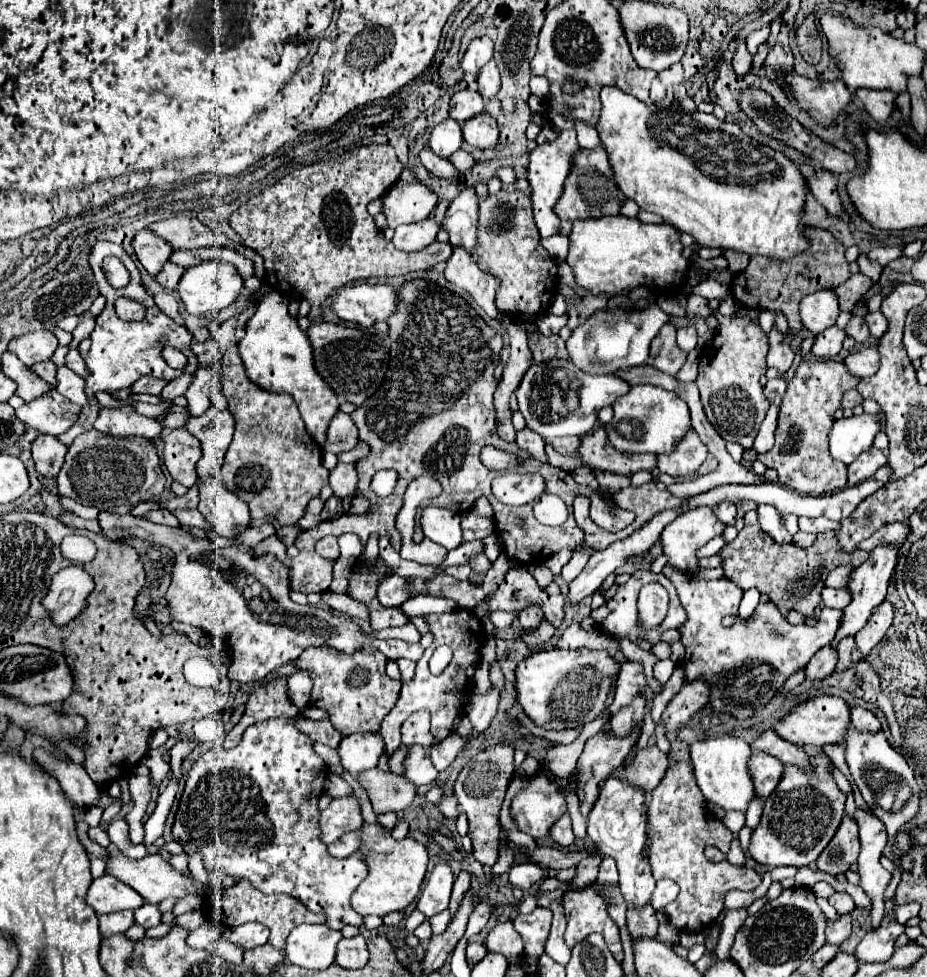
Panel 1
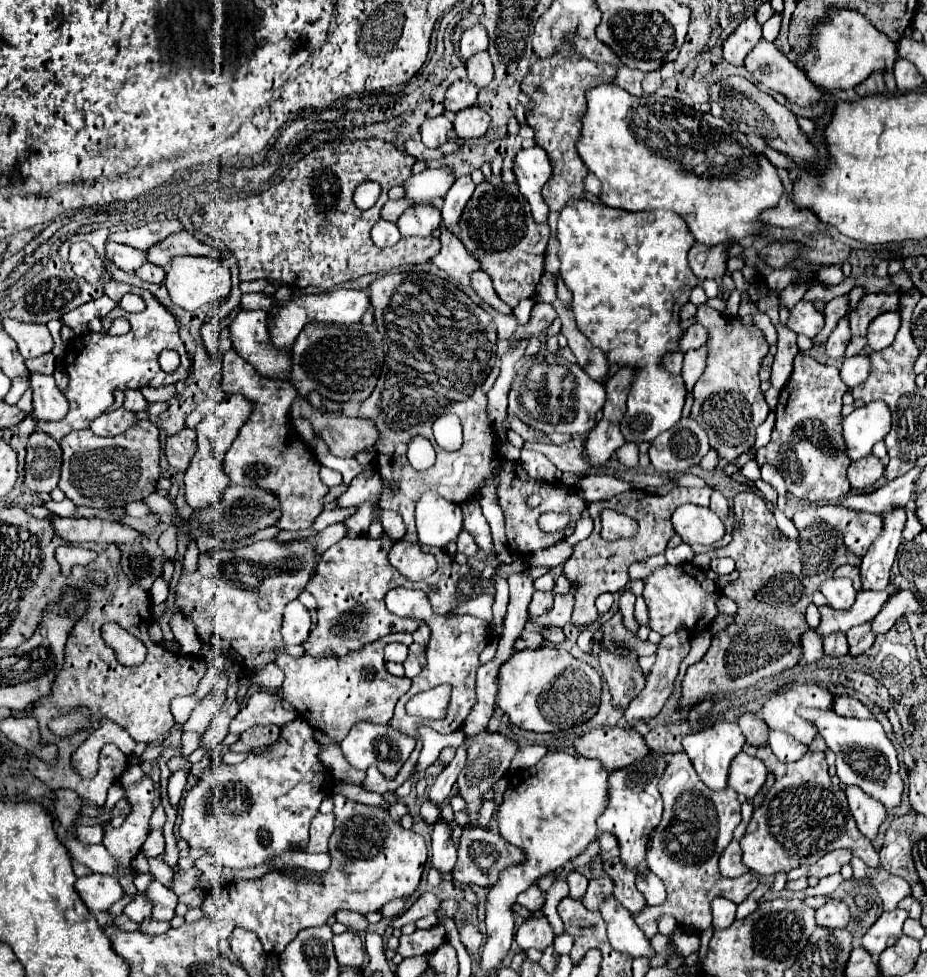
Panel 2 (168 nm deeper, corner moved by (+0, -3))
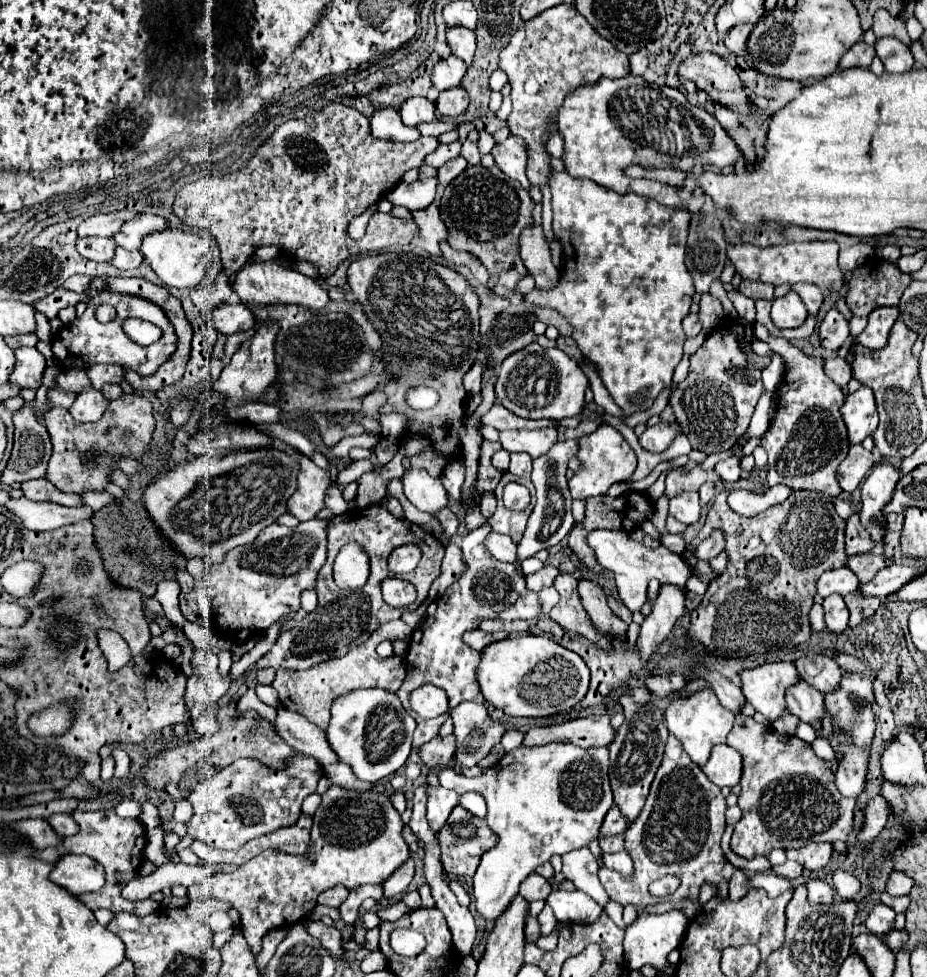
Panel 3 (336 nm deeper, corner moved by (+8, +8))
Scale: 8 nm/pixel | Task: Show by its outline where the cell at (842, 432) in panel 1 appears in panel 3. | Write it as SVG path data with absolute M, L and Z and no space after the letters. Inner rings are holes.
M866 386L856 390L854 394L848 394L840 412L842 412L842 418L848 428L850 444L860 444L878 426L878 412L876 412L874 394Z

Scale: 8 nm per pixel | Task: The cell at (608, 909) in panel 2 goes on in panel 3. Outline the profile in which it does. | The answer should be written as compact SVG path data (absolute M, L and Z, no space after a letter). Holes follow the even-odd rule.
M578 848L562 856L562 874L574 882L576 890L592 896L594 902L598 902L602 908L606 908L610 896L606 894L604 886L598 880L598 860L588 848Z

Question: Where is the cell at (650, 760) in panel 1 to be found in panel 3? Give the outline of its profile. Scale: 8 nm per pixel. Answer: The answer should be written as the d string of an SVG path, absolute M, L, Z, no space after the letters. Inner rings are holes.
M588 716L570 720L558 726L546 726L546 728L532 728L524 736L524 746L538 746L548 742L574 742L582 748L592 746L610 746L614 742L616 730L610 724L610 716Z

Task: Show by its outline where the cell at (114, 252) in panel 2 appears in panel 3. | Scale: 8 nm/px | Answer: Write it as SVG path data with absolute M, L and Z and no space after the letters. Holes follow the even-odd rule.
M88 236L88 238L80 238L76 248L84 258L90 258L94 262L110 262L116 252L116 242L114 238Z

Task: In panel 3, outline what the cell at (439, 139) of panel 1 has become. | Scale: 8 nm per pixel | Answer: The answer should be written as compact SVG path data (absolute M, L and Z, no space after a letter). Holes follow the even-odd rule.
M410 98L400 108L402 122L406 126L418 126L422 122L434 122L436 120L436 104L428 98Z

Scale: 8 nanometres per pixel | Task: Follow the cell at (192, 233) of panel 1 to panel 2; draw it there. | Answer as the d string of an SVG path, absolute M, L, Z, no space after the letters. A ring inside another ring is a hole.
M156 221L156 223L148 223L130 231L118 231L112 233L108 237L108 241L116 241L122 245L130 245L134 249L148 249L152 245L156 245L158 241L166 239L168 235L182 231L182 225L178 221Z

